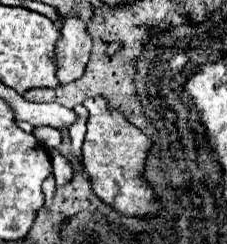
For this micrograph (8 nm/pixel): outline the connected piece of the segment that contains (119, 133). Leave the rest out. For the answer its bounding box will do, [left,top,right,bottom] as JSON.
[82,97,160,217]

